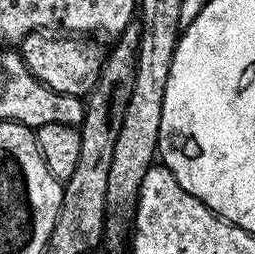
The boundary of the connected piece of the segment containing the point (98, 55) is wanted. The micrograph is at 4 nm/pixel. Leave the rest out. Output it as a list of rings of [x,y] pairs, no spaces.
[[[33,31],[19,44],[19,54],[25,67],[44,87],[58,91],[61,95],[88,96],[101,72],[103,47],[88,43],[85,37],[58,37],[53,33]]]

